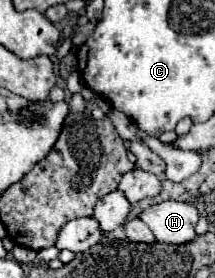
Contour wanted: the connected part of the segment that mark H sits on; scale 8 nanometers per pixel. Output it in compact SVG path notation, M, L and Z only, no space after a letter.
M161 201L145 209L139 219L151 229L157 241L183 245L195 239L195 223L199 211L193 203Z

